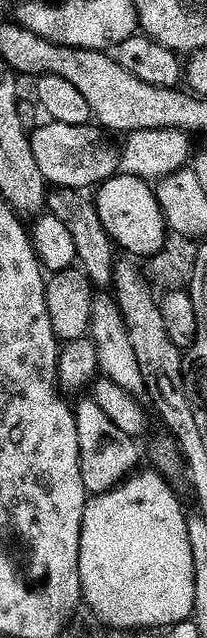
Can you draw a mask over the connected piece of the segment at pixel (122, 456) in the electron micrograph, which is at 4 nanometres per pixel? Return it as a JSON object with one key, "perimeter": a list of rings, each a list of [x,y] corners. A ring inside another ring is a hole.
{"perimeter":[[[91,397],[78,398],[74,404],[76,436],[79,440],[80,477],[88,494],[109,491],[119,484],[137,466],[139,451],[134,436],[124,433],[104,413],[101,406]]]}

